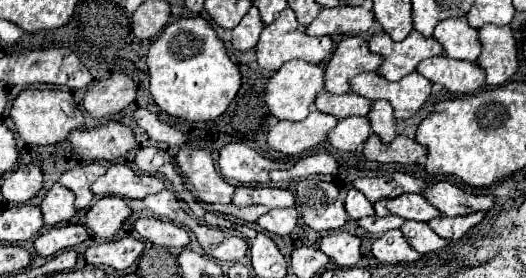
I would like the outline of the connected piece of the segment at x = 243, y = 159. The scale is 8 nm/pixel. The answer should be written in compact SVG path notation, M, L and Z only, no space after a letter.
M236 142L228 144L220 150L218 166L224 178L234 180L238 184L266 184L270 182L270 170L288 170L290 162L276 162L260 156L254 148Z

